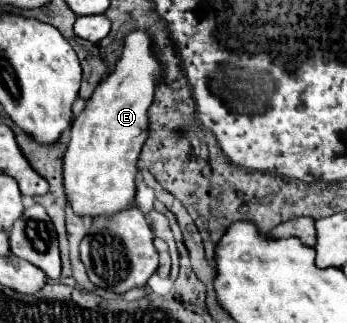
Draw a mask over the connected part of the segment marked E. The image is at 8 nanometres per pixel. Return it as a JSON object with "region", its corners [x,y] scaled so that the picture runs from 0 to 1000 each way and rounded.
{"region":[[[389,93],[360,118],[360,155],[337,192],[337,211],[326,211],[326,223],[274,272],[239,347],[216,359],[205,390],[205,433],[182,483],[182,576],[193,625],[222,669],[326,669],[349,650],[366,650],[389,625],[395,495],[424,427],[424,334],[441,310],[452,235],[464,241],[464,204],[435,167],[435,124],[412,93]]]}

